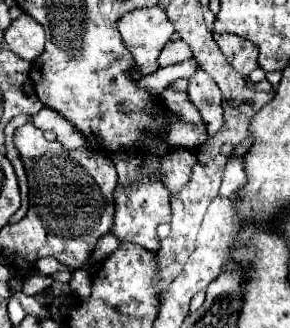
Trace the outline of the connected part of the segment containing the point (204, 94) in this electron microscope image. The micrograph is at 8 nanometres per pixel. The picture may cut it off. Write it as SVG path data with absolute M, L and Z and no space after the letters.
M196 70L196 74L188 82L190 82L188 96L190 96L192 104L200 110L204 124L208 128L208 138L212 138L224 126L222 92L204 70Z

